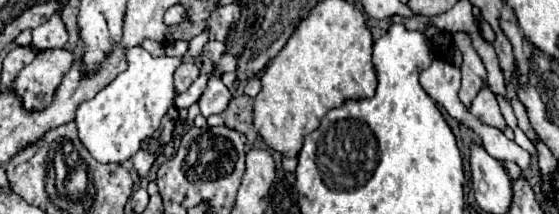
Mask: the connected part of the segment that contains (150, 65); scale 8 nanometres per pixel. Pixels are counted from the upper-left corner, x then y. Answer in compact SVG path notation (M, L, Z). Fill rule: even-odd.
M130 48L128 54L128 70L118 74L114 82L110 82L104 90L100 90L92 100L78 106L76 124L78 136L84 148L102 164L122 164L132 158L142 140L152 136L158 130L162 116L174 104L174 70L180 66L182 58L154 58L144 48Z

